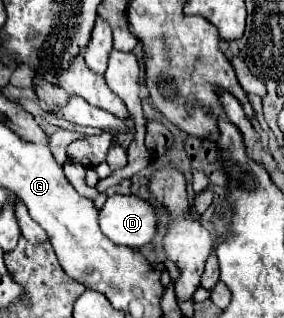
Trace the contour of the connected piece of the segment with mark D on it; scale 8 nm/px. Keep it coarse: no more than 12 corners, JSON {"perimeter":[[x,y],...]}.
{"perimeter":[[110,195],[100,229],[116,245],[138,249],[156,233],[152,205]]}

